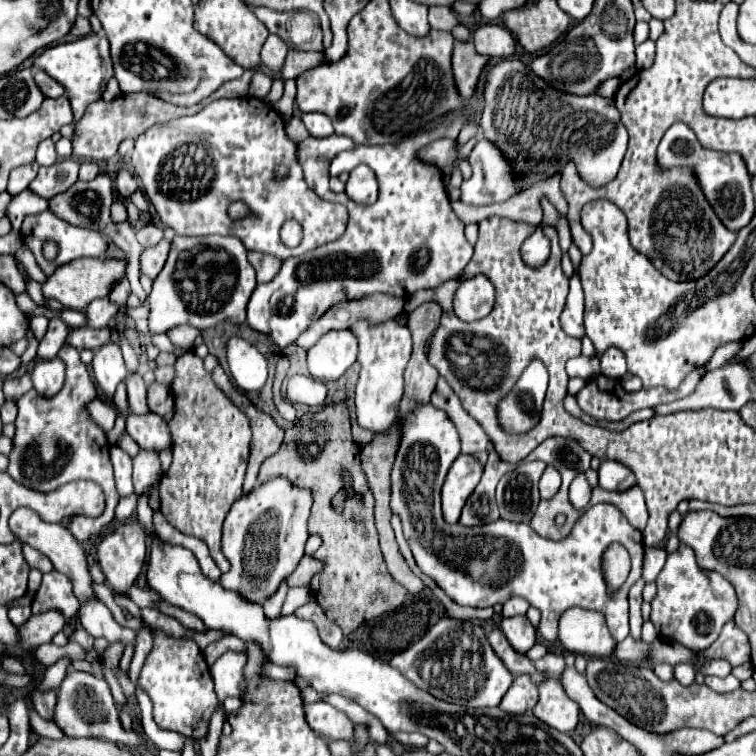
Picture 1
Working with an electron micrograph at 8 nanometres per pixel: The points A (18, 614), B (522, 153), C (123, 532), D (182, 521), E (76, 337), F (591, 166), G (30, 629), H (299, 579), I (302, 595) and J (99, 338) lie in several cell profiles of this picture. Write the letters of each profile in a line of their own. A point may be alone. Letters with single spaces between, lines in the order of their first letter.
A
B F
C
D
E J
G
H
I

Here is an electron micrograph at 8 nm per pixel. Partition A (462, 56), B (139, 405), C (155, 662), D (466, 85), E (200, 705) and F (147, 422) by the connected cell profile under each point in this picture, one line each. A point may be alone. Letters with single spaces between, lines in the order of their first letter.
A D
B
C E
F

